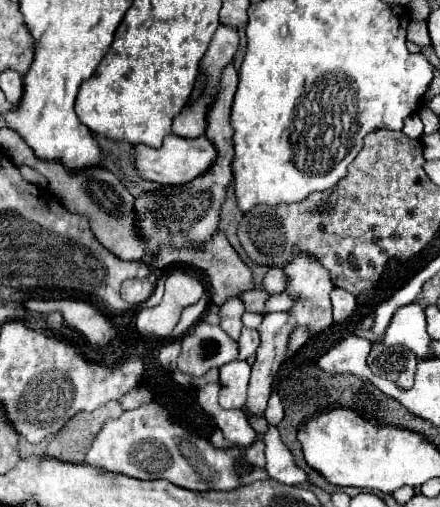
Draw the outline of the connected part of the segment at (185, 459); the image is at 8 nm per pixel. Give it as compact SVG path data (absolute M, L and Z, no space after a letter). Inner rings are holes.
M147 402L141 404L139 408L125 410L117 418L109 418L101 432L95 436L91 450L87 452L85 462L97 468L105 468L117 474L125 474L137 480L169 480L175 486L187 488L187 490L233 490L239 486L239 478L235 474L235 460L243 454L241 448L229 448L229 450L219 450L211 442L203 440L189 428L185 428L181 422L177 422L169 410L159 404L159 402Z

